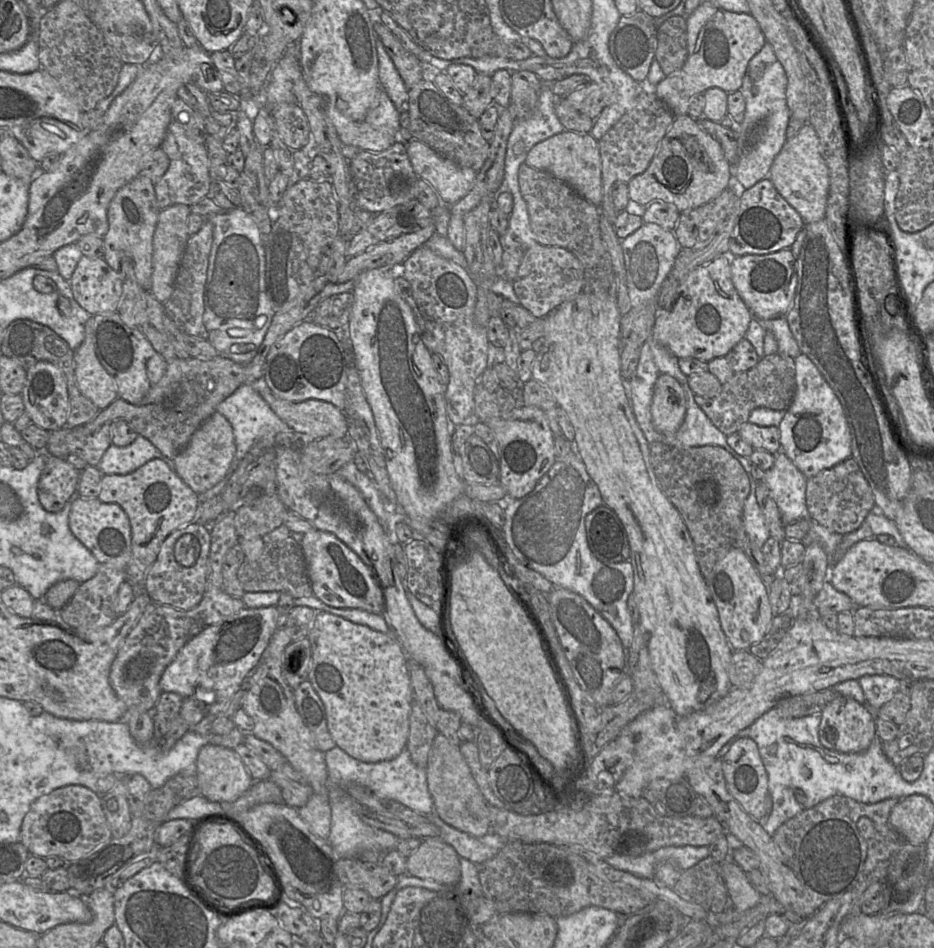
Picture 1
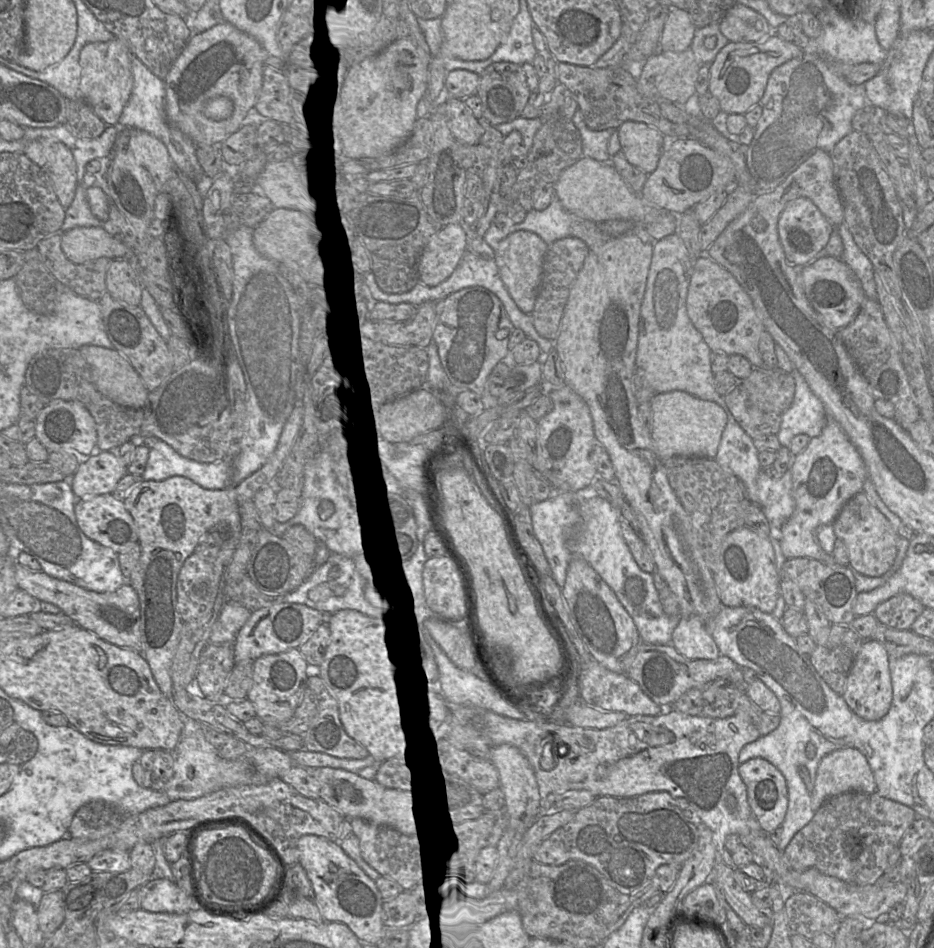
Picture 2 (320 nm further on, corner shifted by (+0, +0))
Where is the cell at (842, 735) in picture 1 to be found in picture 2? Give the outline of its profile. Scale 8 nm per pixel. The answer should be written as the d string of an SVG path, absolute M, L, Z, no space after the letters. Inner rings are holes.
M864 640L849 672L842 697L849 708L865 720L878 721L888 713L893 699L889 655L877 640Z

